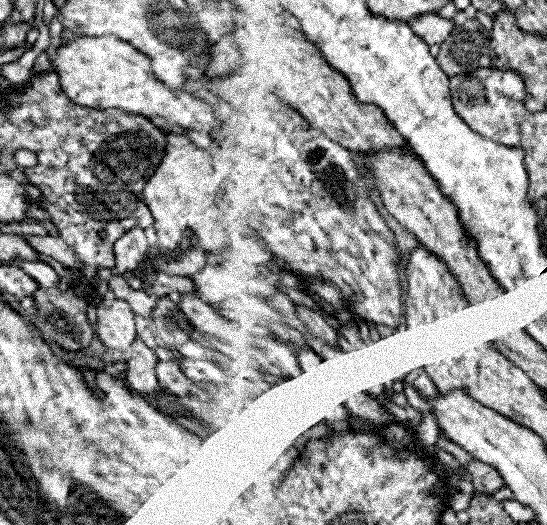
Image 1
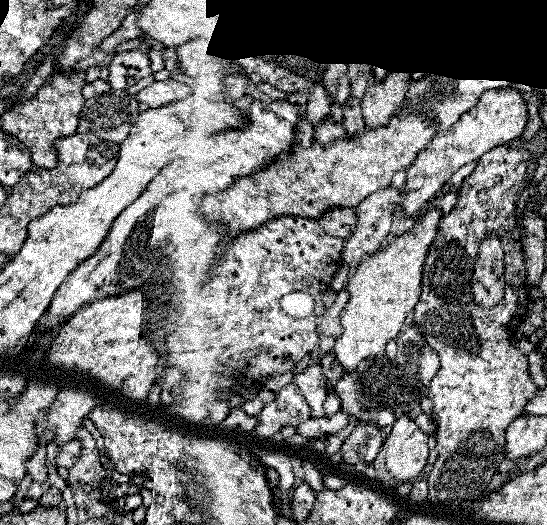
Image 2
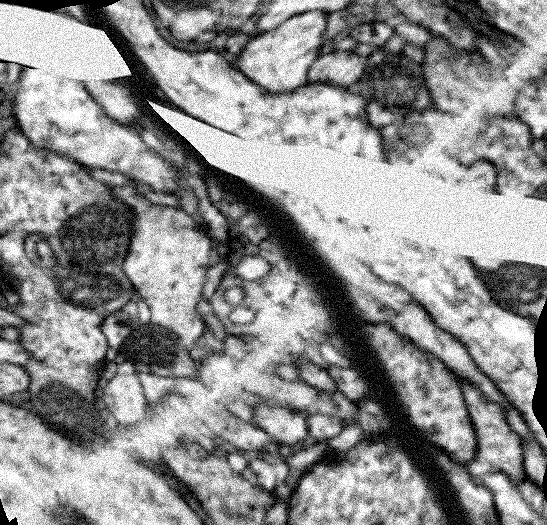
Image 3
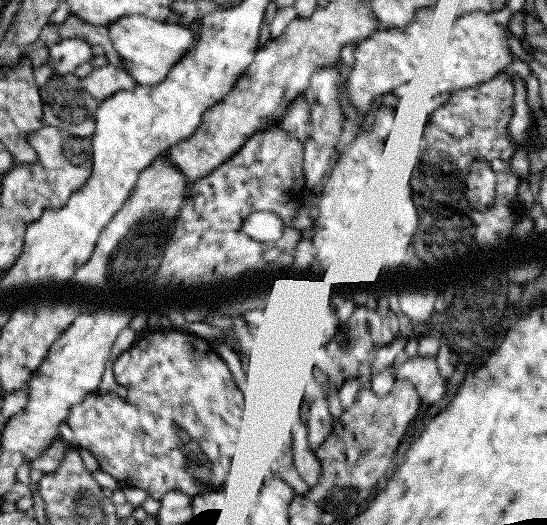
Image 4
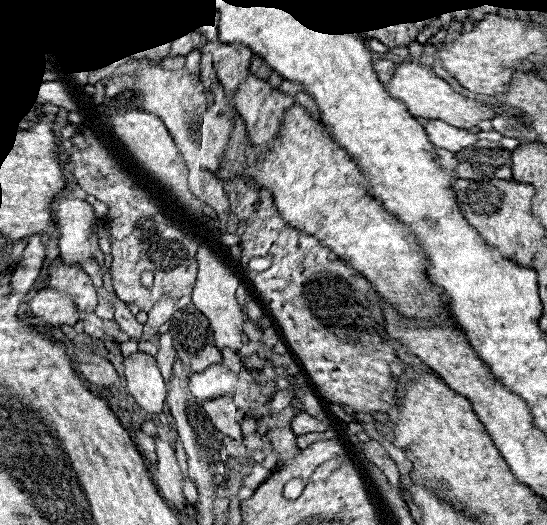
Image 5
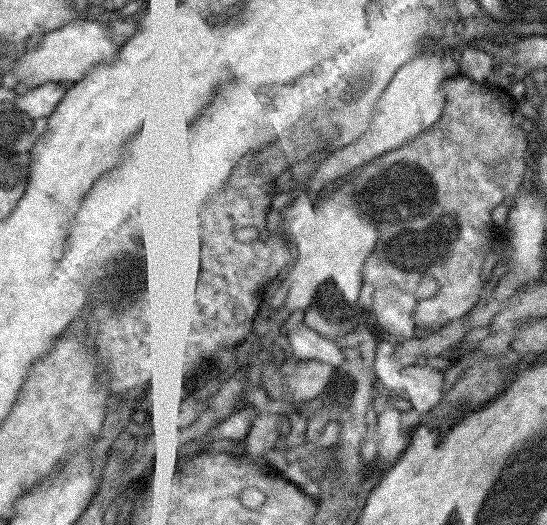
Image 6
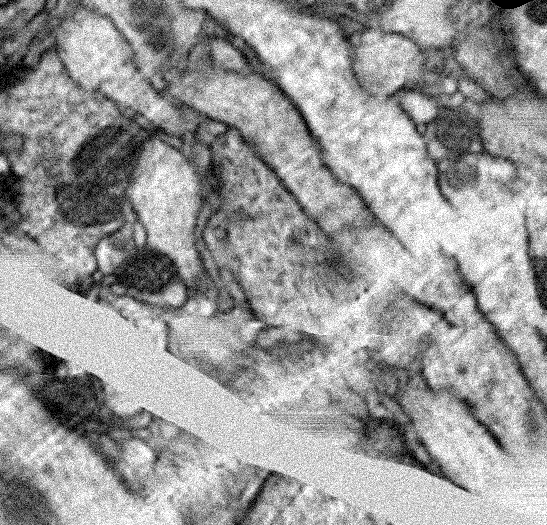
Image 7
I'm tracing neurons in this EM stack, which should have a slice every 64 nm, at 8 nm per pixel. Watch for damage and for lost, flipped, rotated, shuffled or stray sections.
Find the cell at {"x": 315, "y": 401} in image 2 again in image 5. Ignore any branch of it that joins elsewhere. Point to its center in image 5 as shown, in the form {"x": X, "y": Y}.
{"x": 215, "y": 382}

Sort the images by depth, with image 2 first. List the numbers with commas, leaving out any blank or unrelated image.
2, 4, 3, 7, 1, 6, 5

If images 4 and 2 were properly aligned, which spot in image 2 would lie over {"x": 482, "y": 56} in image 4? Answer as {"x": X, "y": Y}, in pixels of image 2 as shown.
{"x": 493, "y": 126}

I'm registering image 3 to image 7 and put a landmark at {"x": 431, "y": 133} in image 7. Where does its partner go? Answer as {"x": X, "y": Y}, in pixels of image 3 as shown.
{"x": 367, "y": 91}

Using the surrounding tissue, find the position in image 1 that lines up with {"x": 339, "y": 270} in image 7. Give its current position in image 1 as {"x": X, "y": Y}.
{"x": 347, "y": 176}

